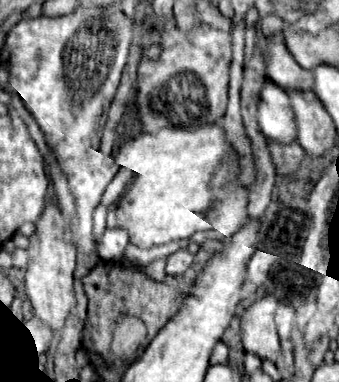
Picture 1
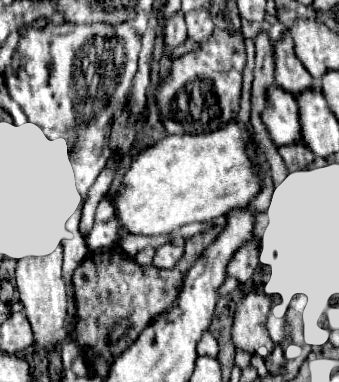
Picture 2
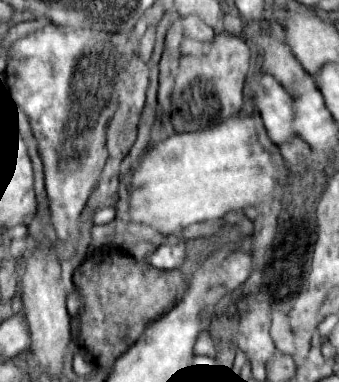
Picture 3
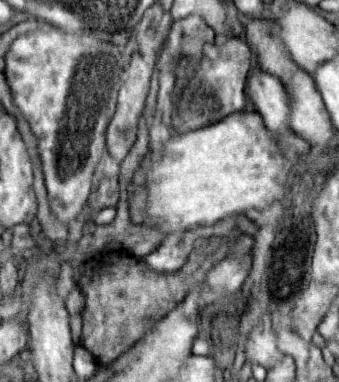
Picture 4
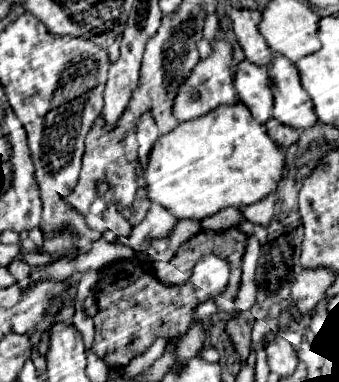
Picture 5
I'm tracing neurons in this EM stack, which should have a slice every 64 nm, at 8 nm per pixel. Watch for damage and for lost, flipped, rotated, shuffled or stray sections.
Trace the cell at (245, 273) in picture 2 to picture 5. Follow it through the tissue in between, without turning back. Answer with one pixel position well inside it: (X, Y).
(210, 278)

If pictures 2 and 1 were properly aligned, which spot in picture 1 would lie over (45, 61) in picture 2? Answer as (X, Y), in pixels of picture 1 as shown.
(34, 53)

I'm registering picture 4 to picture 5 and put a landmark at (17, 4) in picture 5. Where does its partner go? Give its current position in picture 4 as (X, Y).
(29, 11)

